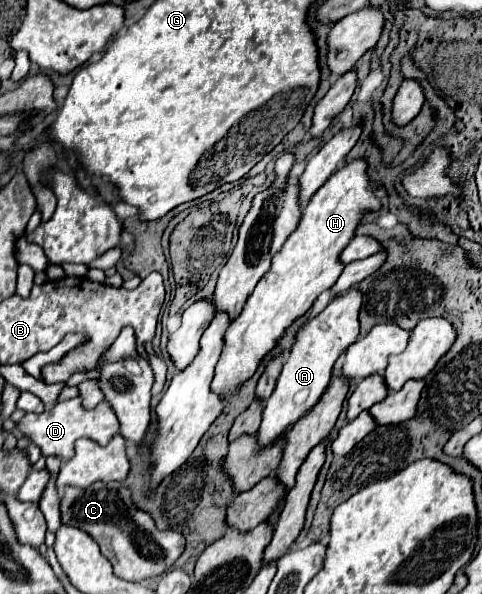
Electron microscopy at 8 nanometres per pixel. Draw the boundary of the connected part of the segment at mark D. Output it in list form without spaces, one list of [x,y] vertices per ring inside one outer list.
[[[80,397],[68,399],[68,401],[60,401],[52,409],[42,411],[42,413],[28,413],[16,427],[24,435],[28,435],[42,449],[44,457],[58,455],[62,461],[68,461],[74,455],[76,439],[88,437],[88,439],[94,439],[96,443],[106,445],[120,429],[118,419],[114,415],[114,409],[110,407],[110,403],[106,399],[102,403],[98,403],[94,409],[84,409]]]

